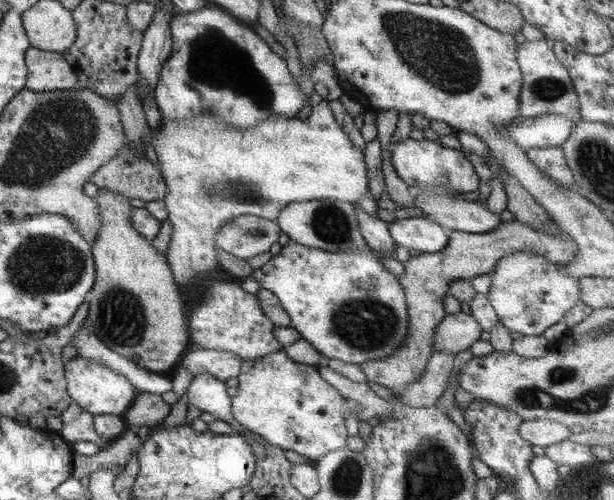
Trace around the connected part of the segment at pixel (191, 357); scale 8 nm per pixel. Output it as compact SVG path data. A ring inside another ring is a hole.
M197 346L189 347L177 365L179 366L184 367L191 377L206 373L223 383L239 377L244 370L239 356L225 350L205 350Z

